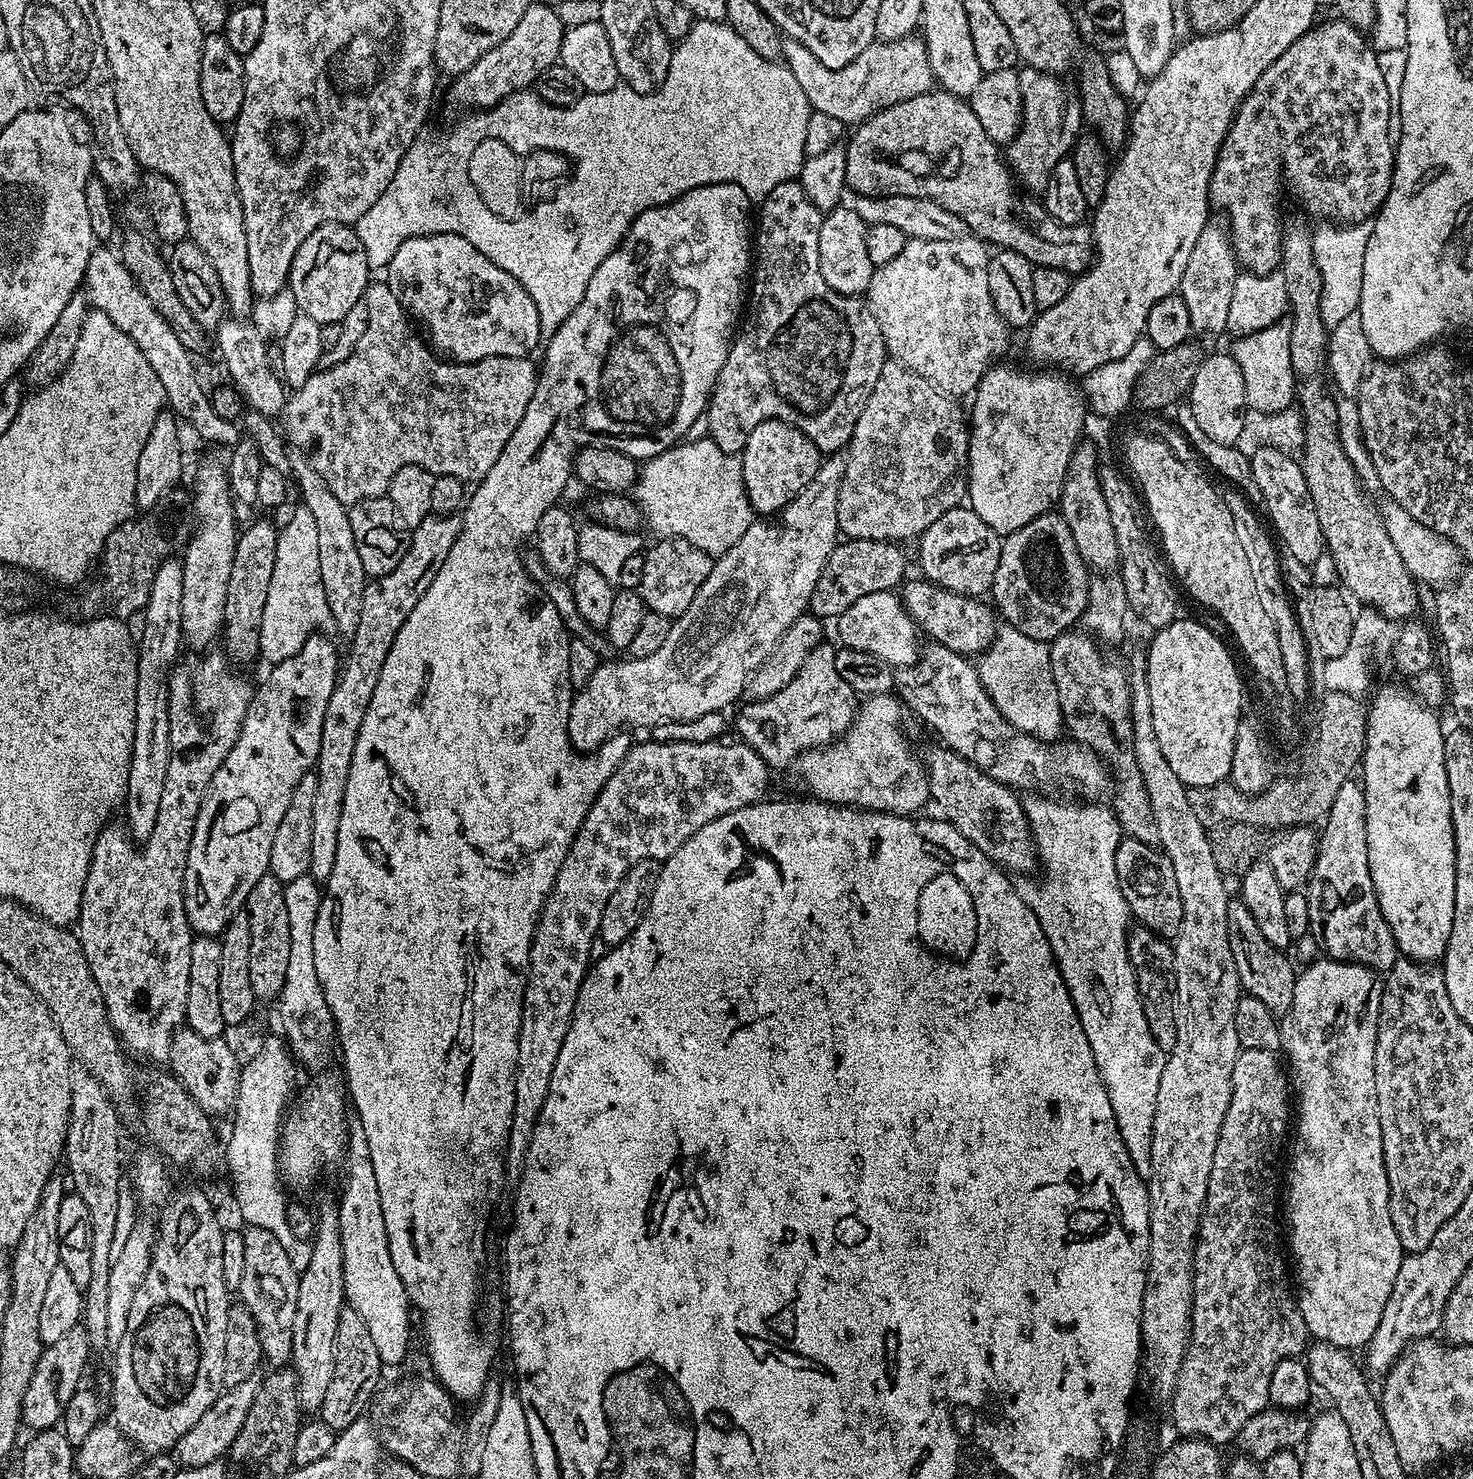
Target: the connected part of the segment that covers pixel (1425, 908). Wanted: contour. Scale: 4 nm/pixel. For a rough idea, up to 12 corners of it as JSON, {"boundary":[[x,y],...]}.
{"boundary":[[1384,684],[1364,736],[1370,878],[1397,953],[1443,961],[1445,729]]}

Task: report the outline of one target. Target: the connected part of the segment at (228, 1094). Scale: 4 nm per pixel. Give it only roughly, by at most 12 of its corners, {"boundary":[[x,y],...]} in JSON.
{"boundary":[[186,1026],[171,1075],[219,1118],[236,1107],[241,1061],[222,1038]]}

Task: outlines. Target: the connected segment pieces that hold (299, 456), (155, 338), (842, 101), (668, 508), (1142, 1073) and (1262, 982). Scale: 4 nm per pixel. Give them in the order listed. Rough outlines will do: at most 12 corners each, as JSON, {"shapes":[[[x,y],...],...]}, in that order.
{"shapes":[[[305,453],[291,477],[318,530],[322,590],[335,631],[350,638],[366,577],[349,505]],[[93,247],[82,291],[150,362],[203,443],[240,443],[200,389],[192,353],[123,260]],[[923,39],[880,40],[827,68],[779,55],[809,109],[845,126],[934,88]],[[711,438],[643,461],[657,537],[719,558],[754,511],[739,455]],[[1023,801],[1019,881],[1134,1170],[1165,1052],[1146,1026],[1111,807]],[[1239,898],[1226,930],[1241,989],[1277,1018],[1294,1002],[1298,972],[1262,938]]]}

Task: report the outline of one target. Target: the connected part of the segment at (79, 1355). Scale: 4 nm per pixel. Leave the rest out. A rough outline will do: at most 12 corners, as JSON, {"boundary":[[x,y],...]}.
{"boundary":[[82,1326],[47,1345],[22,1402],[32,1430],[57,1427],[93,1344]]}

